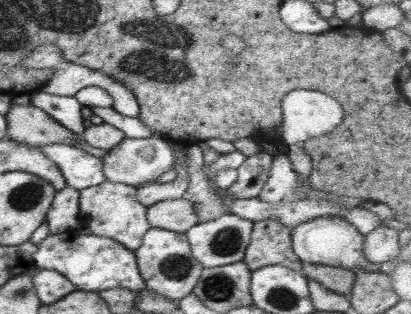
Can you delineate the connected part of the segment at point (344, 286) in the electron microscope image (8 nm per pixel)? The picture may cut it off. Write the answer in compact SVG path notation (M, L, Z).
M301 262L301 273L308 279L315 280L332 292L347 296L355 281L355 272L340 266L326 266Z

